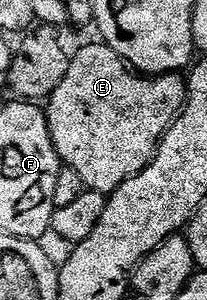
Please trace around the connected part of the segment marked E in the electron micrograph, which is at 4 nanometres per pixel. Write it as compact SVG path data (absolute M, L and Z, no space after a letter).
M96 41L74 54L59 87L47 99L49 132L62 164L73 167L91 191L112 193L131 177L139 174L153 160L157 147L173 120L185 105L187 83L180 74L146 77L120 59L104 42Z

